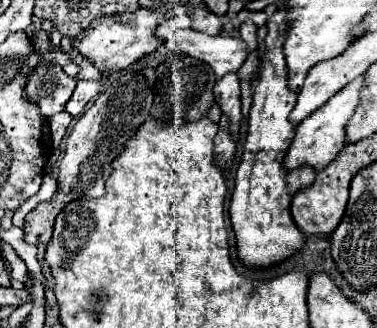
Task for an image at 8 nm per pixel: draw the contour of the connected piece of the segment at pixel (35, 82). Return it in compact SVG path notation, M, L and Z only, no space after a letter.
M37 66L33 74L29 74L29 82L25 86L25 94L29 102L37 104L43 118L51 118L57 112L65 110L67 100L75 90L77 80L67 76L63 68L57 66Z

